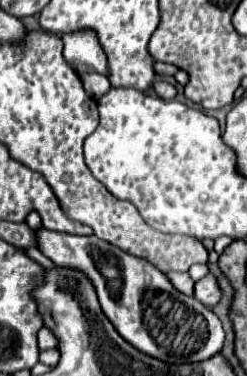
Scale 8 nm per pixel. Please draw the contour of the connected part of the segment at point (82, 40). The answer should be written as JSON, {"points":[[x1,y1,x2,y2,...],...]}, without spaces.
{"points":[[77,31,63,35,65,43,65,59,67,63,81,75,87,71,95,71,101,75,109,73,107,59,103,49,99,47,99,41,95,39,93,31]]}

